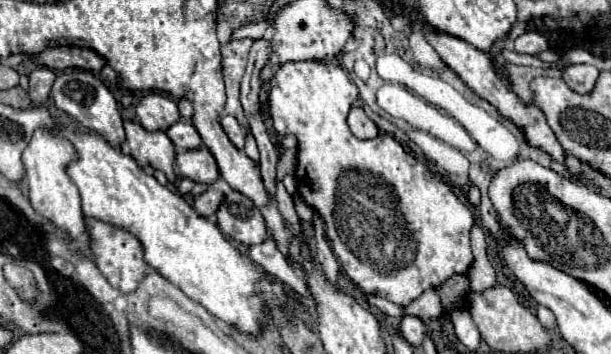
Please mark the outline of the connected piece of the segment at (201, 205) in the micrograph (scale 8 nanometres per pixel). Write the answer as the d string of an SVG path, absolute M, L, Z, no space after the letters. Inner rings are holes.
M209 188L205 194L201 194L199 198L195 198L191 204L195 206L195 210L197 210L201 216L213 216L213 214L219 210L223 198L225 198L223 192Z

